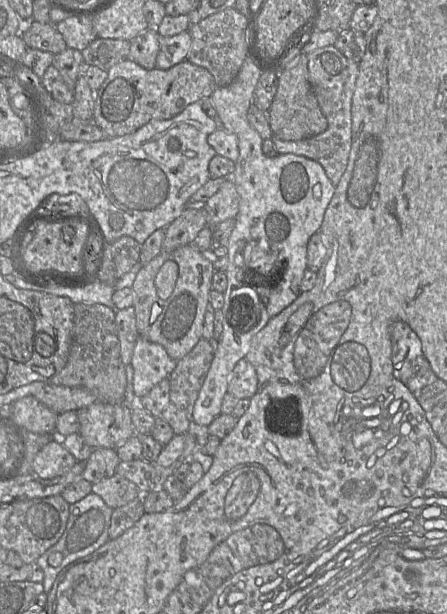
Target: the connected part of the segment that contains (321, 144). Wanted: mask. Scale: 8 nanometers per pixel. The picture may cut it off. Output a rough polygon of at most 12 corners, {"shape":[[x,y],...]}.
{"shape":[[333,45],[307,55],[327,128],[278,154],[318,162],[336,186],[351,148],[358,64]]}

